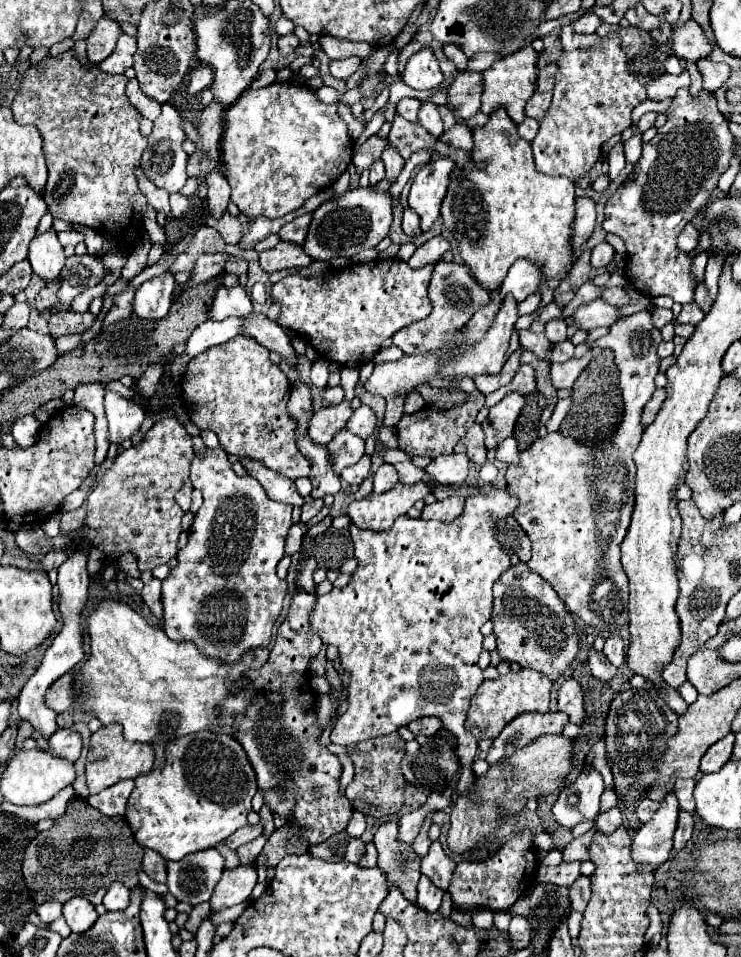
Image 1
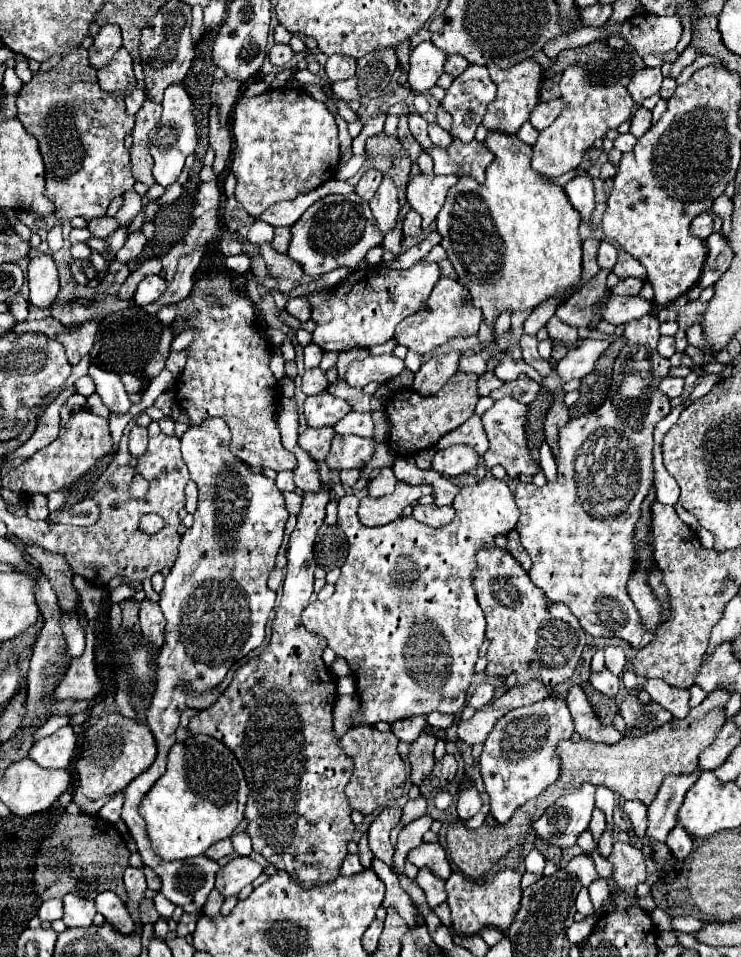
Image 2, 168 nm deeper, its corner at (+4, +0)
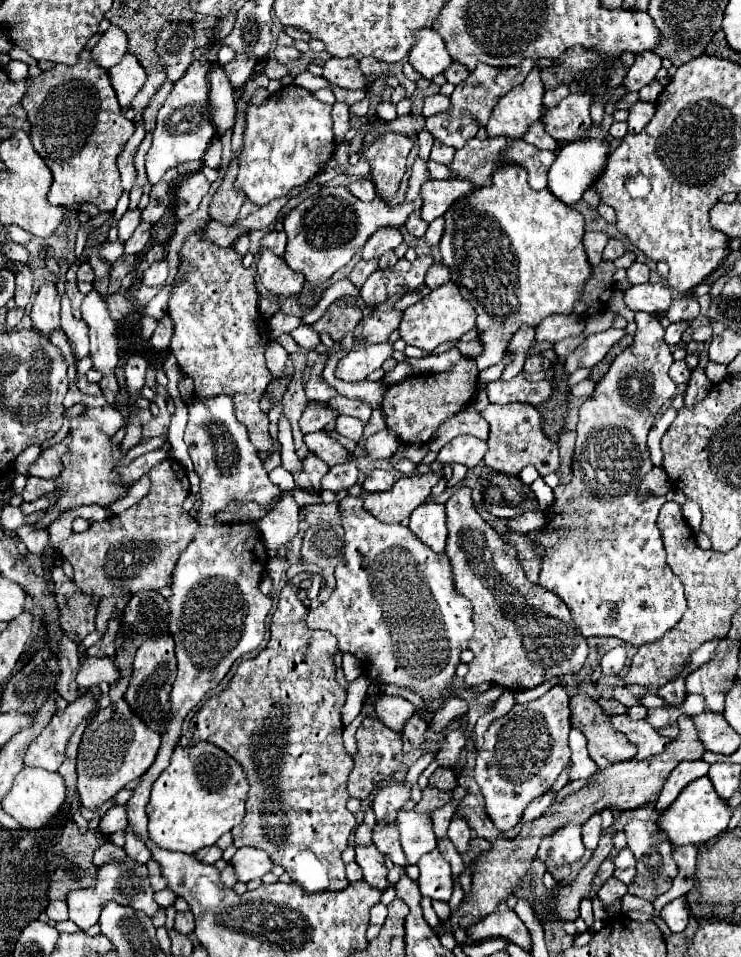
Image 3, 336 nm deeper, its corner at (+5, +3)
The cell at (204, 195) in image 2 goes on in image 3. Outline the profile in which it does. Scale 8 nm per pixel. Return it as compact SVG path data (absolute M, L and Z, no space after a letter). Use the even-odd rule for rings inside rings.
M203 172L187 176L177 184L177 188L175 188L177 212L175 214L179 220L193 214L199 208L199 202L209 192L209 186L211 186L211 182L203 176Z

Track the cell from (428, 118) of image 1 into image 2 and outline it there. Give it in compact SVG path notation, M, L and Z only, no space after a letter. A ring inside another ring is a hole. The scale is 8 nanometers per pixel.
M430 123L430 125L428 125L428 135L430 135L432 143L434 143L436 147L440 147L440 149L446 149L446 147L452 143L450 133L448 133L446 129L442 129L438 123Z

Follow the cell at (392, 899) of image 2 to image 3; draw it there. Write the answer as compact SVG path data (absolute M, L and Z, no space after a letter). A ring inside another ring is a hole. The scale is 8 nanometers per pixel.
M355 846L355 862L363 868L363 880L379 890L389 888L383 854L375 846Z

